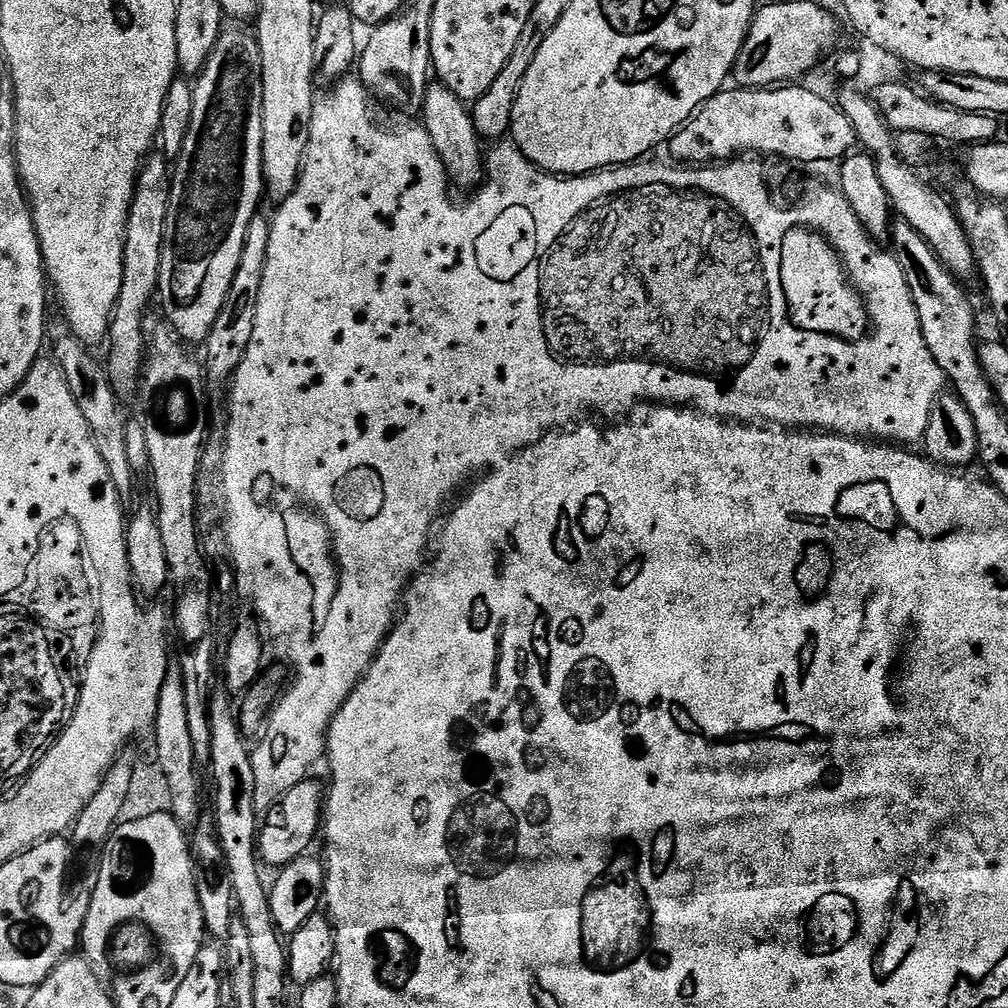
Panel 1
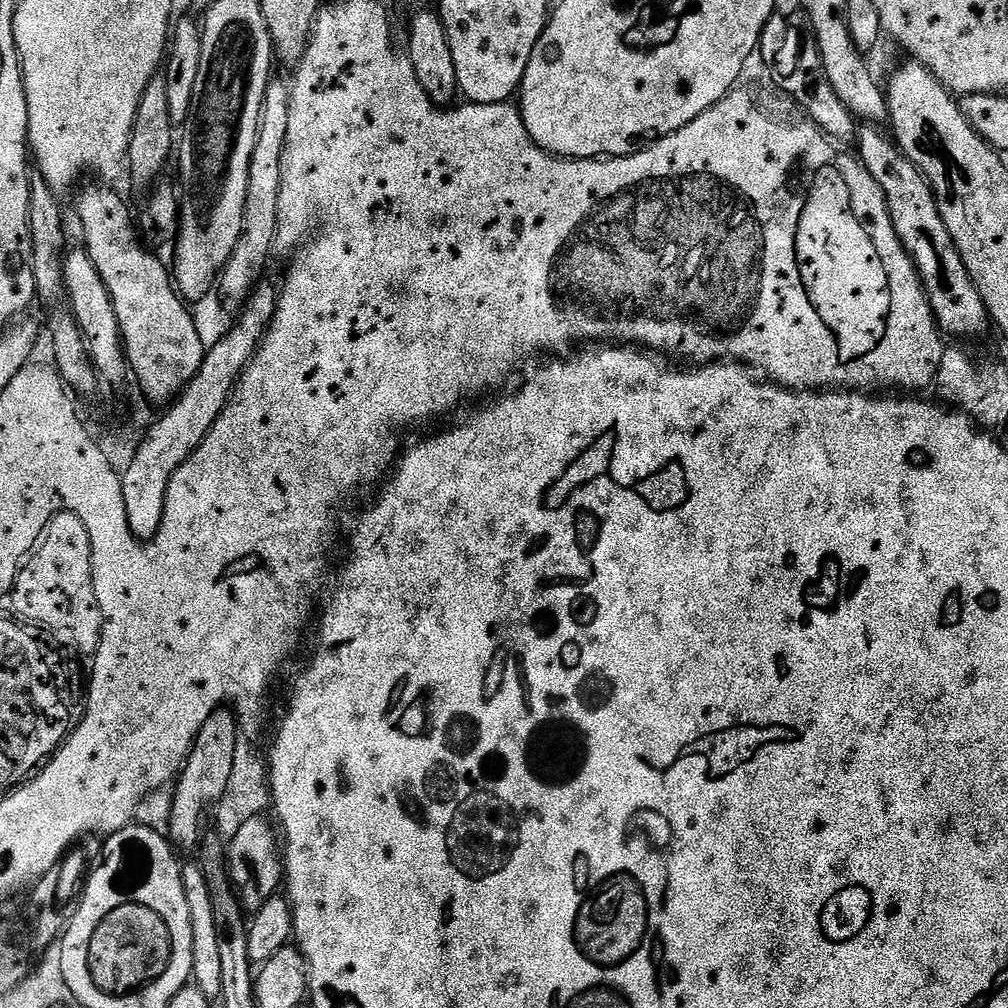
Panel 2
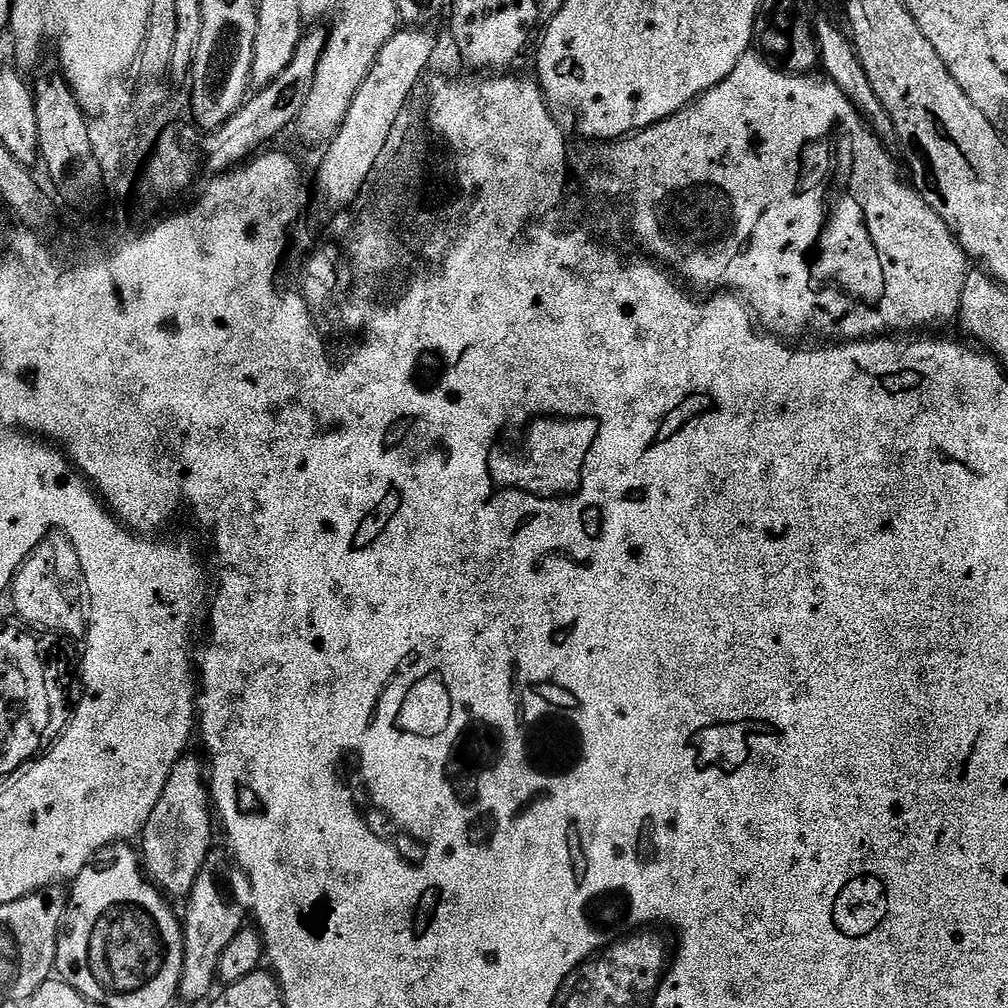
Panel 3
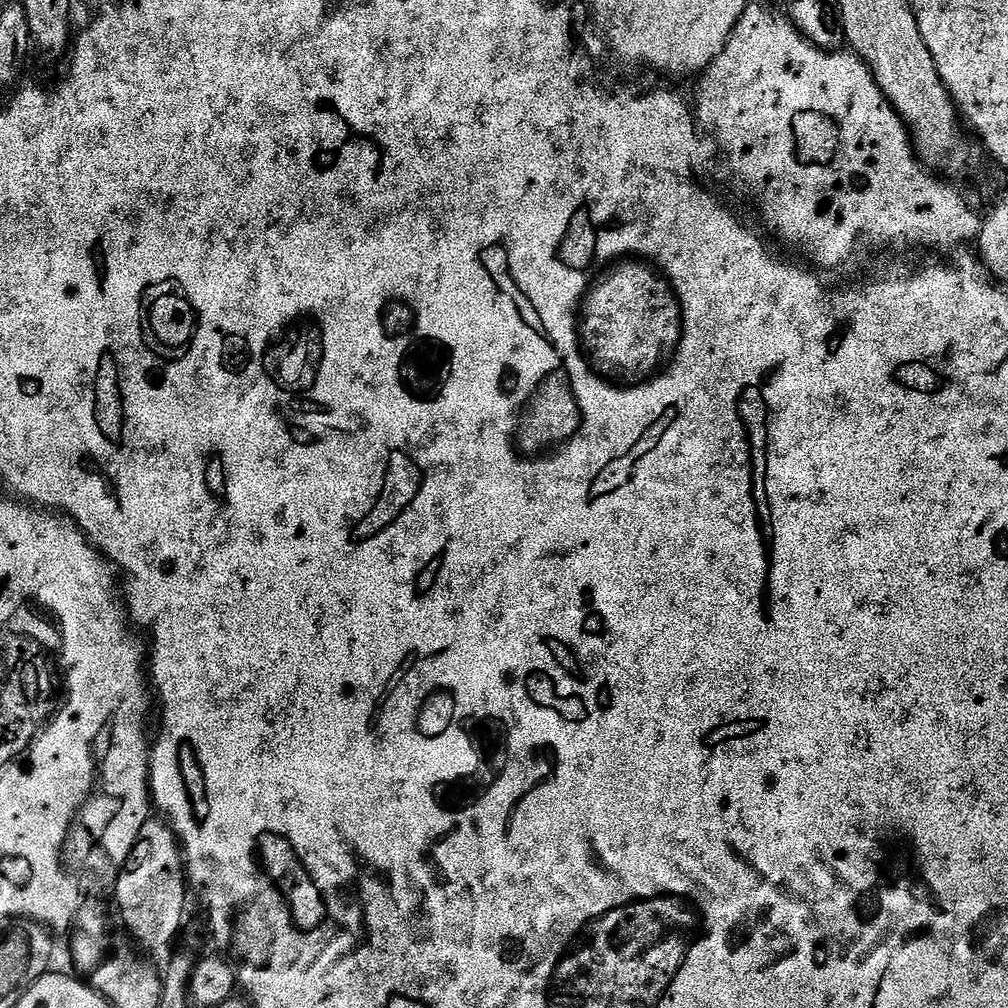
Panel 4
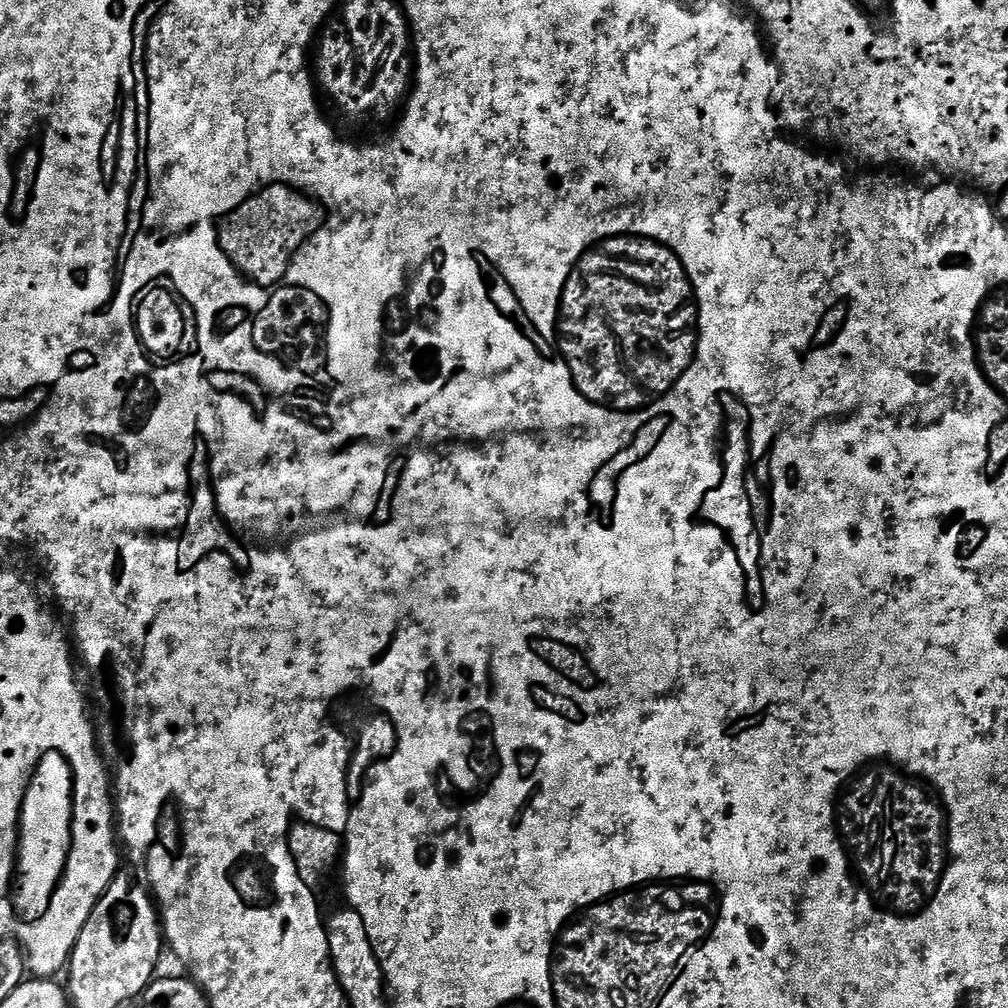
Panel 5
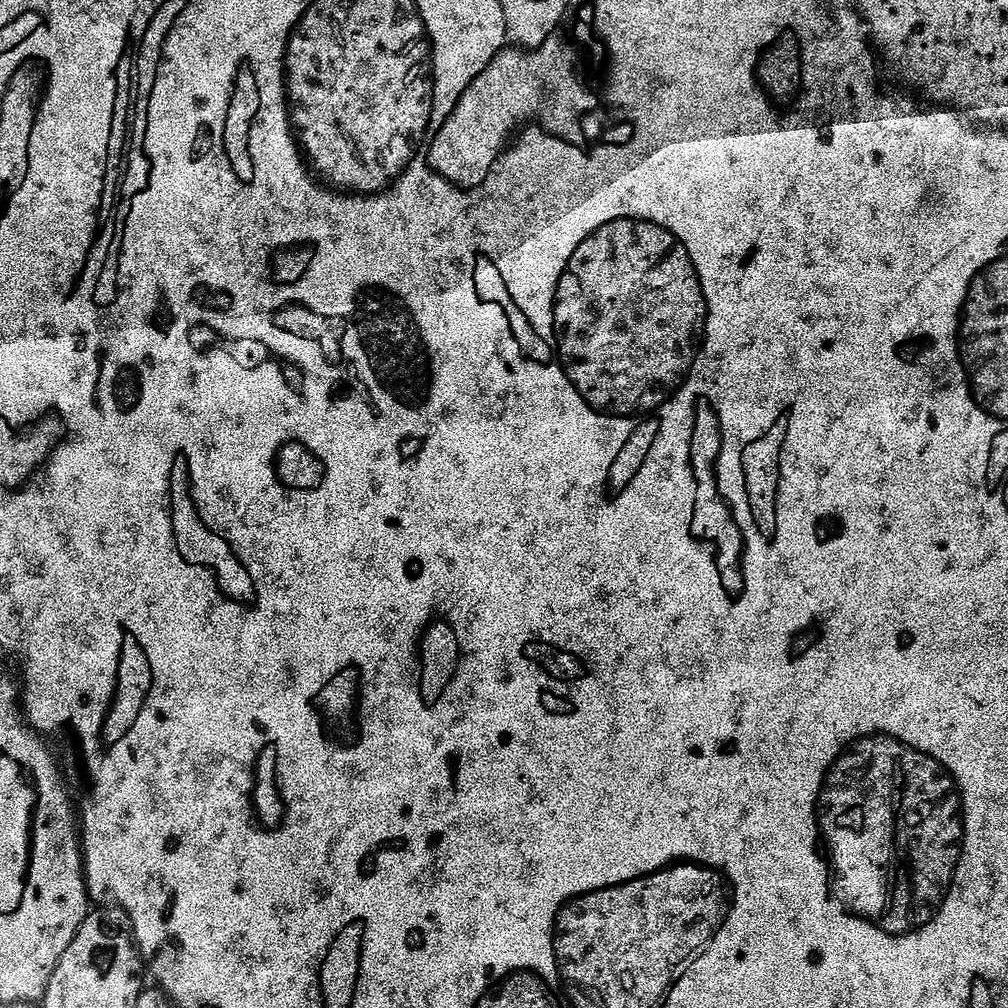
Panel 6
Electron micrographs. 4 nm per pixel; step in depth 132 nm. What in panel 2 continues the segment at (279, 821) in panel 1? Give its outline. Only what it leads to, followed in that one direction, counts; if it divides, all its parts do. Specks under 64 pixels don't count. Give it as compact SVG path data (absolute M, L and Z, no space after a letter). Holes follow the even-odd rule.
M267 815L250 817L239 827L238 834L234 834L226 845L228 876L232 886L242 901L243 907L249 913L254 914L271 896L277 895L282 888L284 866L282 863L282 844L278 839L277 829Z

